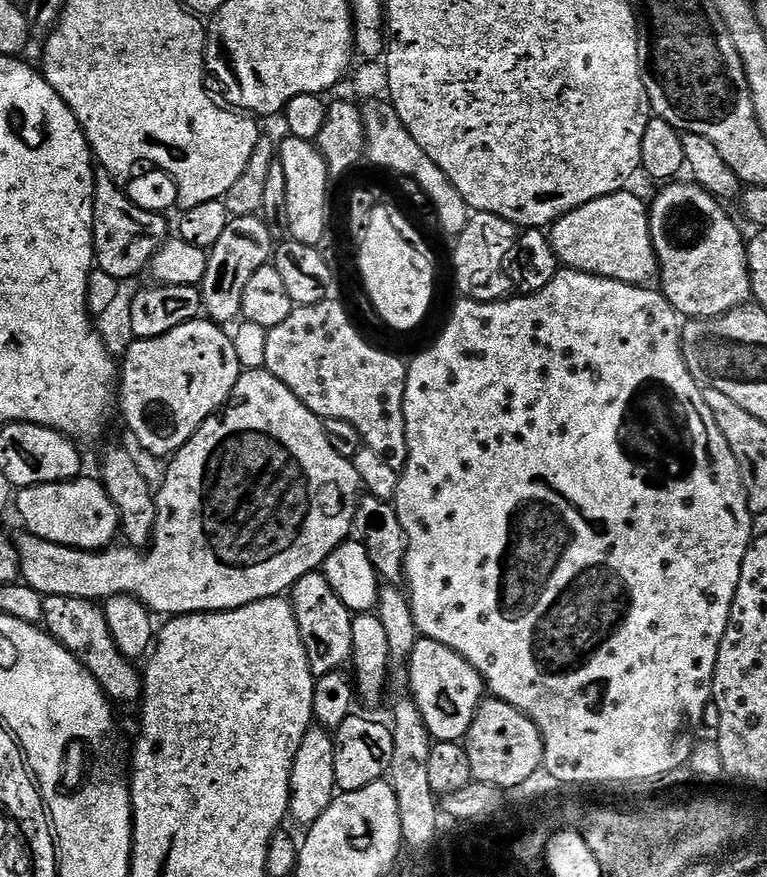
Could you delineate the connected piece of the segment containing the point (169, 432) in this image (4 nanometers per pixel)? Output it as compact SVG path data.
M197 318L186 321L182 326L174 326L174 330L170 330L161 336L146 338L145 340L136 338L124 353L122 363L118 368L118 408L122 416L124 412L124 420L128 423L129 430L136 435L137 442L140 443L150 455L165 456L165 458L171 457L211 416L217 415L217 413L227 405L228 401L232 399L232 391L240 377L242 365L240 365L240 356L236 353L235 342L224 332L227 331L225 331L221 325L207 318Z

